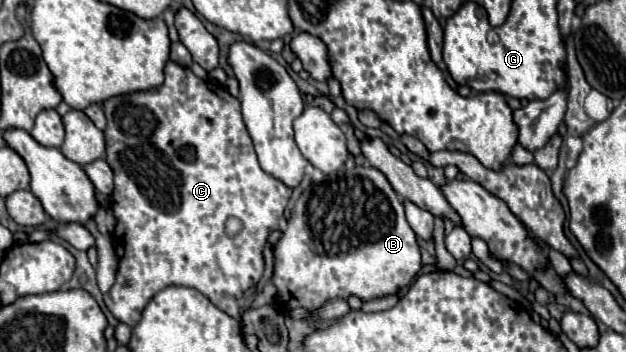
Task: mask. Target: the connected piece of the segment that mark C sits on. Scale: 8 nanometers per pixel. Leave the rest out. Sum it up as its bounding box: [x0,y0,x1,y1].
[102,61,292,327]

